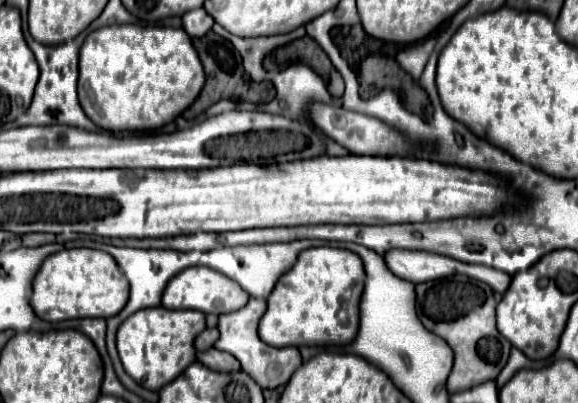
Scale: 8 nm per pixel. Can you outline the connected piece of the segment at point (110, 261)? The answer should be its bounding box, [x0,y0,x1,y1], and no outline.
[30,248,128,322]

